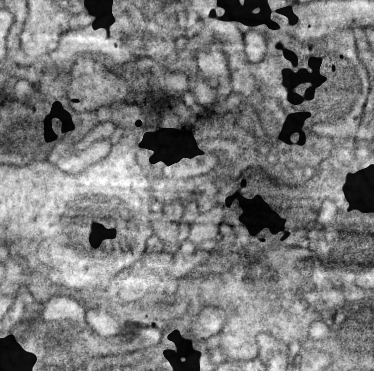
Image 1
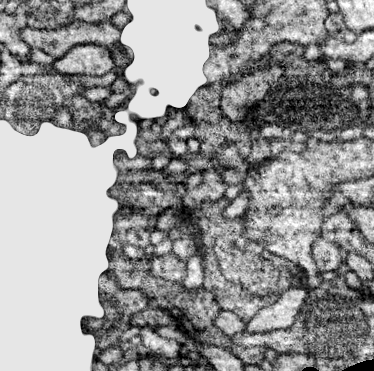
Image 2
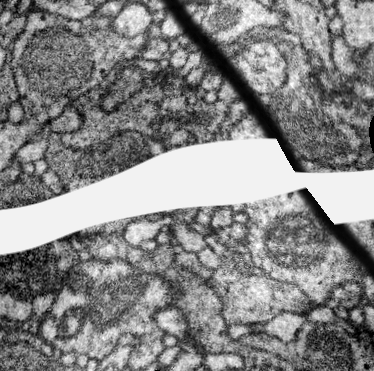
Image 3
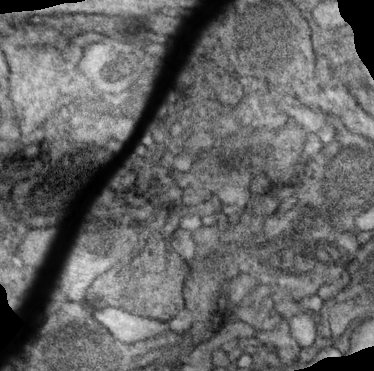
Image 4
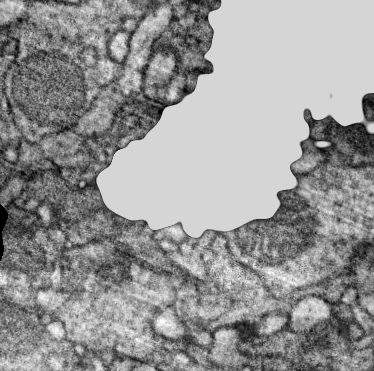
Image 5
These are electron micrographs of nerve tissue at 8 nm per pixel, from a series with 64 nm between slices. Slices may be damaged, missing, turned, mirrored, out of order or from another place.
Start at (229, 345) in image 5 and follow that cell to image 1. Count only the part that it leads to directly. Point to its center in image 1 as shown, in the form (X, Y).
(151, 336)

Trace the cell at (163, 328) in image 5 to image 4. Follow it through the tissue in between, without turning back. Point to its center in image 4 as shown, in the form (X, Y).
(239, 289)

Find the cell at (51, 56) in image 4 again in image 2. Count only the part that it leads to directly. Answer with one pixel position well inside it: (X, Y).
(290, 9)

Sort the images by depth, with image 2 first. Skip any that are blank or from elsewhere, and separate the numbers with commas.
2, 4, 3, 1, 5

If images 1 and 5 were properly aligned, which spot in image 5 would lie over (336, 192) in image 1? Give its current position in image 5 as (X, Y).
(37, 192)

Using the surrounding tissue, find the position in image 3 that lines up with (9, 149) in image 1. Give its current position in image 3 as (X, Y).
(340, 153)

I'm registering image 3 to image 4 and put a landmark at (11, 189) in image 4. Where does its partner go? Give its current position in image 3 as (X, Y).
(357, 127)

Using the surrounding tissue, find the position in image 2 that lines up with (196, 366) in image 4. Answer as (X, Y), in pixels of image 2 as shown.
(239, 370)

